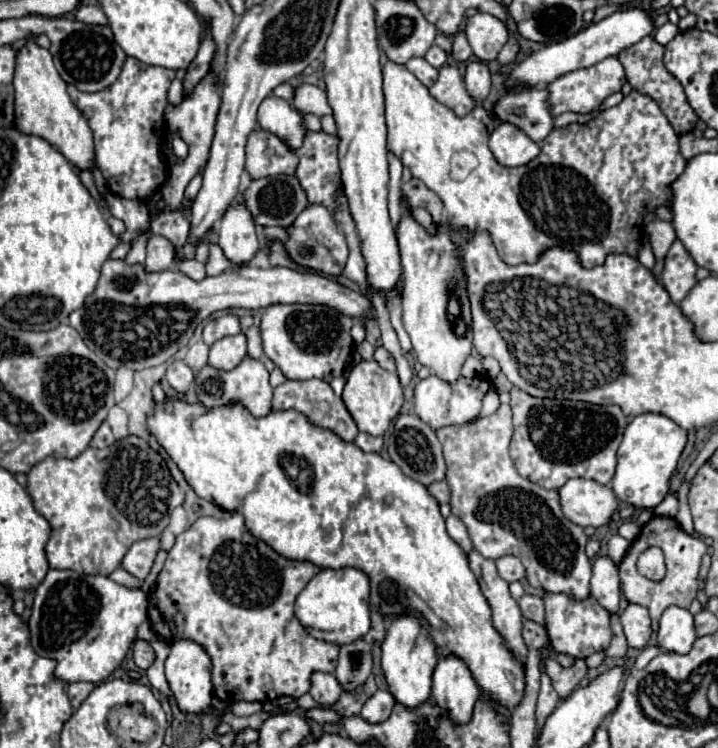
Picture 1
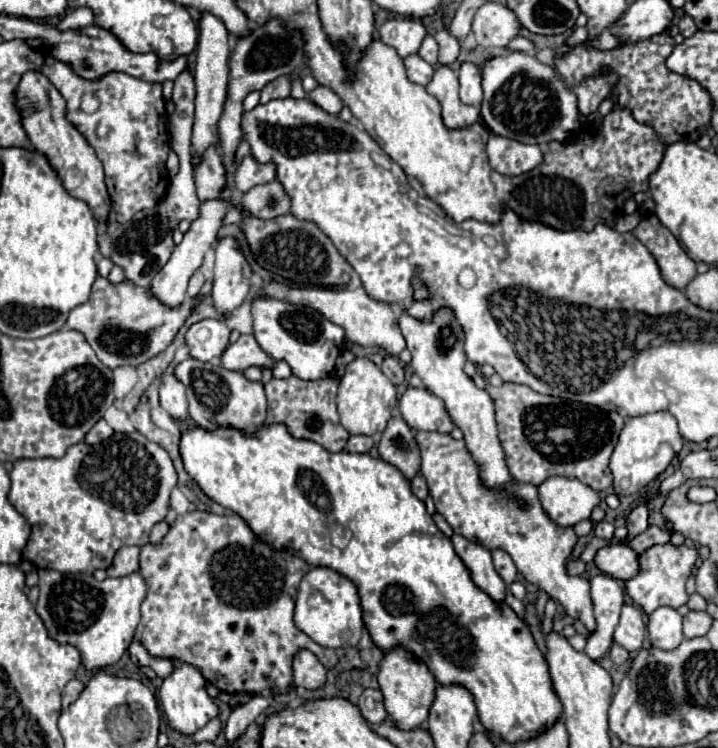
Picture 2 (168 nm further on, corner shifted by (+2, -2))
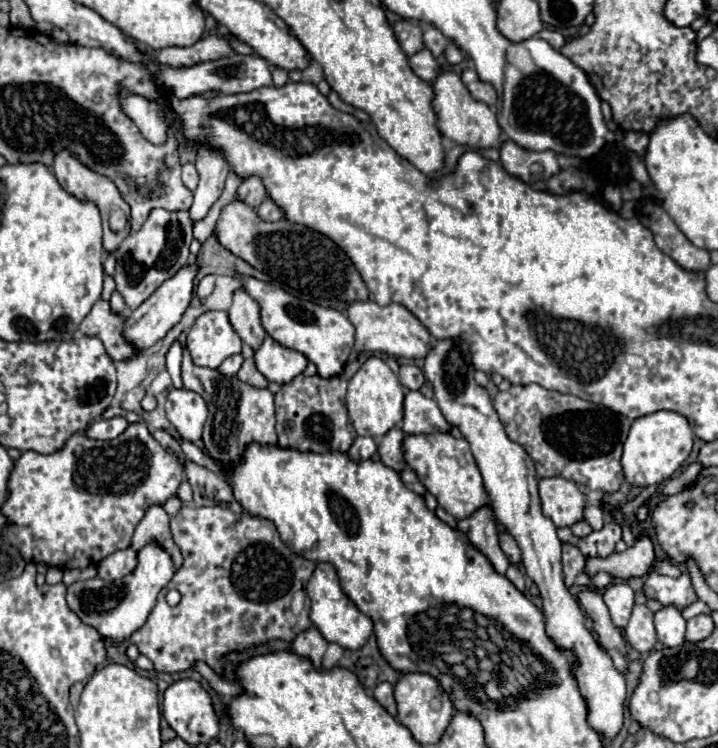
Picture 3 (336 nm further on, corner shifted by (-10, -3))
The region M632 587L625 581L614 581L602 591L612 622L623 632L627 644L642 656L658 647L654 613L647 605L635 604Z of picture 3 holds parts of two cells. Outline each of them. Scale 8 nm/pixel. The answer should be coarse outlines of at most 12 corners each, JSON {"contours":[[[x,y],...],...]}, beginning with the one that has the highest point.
{"contours":[[[625,581],[602,591],[612,622],[621,631],[628,625],[635,594]],[[634,605],[622,632],[642,656],[658,647],[654,613]]]}

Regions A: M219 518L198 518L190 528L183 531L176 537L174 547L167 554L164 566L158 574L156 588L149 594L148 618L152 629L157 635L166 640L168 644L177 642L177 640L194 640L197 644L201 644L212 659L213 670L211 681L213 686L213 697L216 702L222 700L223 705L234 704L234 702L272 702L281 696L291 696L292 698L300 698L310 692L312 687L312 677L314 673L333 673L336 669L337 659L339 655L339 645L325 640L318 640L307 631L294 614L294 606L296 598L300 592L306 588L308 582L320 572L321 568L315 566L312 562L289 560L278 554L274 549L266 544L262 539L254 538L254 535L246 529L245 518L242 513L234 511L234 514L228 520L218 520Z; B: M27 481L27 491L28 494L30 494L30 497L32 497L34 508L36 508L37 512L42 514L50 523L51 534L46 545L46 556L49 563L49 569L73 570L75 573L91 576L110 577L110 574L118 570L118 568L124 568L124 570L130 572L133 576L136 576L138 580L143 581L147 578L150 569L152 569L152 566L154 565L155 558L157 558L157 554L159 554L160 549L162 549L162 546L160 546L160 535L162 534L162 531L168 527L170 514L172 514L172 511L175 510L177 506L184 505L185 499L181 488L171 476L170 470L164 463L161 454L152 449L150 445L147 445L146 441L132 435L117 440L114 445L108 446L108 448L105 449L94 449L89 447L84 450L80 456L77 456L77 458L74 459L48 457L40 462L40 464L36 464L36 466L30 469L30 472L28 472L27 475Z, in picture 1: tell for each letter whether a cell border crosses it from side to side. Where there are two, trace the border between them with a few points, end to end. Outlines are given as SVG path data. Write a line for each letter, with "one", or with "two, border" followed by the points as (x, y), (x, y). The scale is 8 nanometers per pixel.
A: one
B: two, border (159, 537), (153, 536), (136, 541), (125, 553), (121, 567)

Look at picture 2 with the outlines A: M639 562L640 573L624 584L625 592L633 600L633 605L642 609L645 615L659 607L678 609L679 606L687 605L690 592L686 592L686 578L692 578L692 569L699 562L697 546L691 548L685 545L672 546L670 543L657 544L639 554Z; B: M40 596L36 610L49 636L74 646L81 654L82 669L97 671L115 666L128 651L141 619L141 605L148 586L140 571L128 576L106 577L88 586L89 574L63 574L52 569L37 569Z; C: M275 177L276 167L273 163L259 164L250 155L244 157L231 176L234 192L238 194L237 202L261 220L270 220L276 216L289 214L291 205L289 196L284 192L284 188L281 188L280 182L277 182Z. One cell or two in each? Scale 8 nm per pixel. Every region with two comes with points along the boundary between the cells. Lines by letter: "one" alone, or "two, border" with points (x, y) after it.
A: one
B: one
C: two, border (275, 179), (255, 185), (238, 196)

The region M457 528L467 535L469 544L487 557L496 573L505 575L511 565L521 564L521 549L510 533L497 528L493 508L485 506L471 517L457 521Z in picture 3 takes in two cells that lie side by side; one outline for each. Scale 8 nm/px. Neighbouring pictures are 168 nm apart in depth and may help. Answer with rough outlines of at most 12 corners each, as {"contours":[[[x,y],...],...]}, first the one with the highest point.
{"contours":[[[485,506],[457,521],[469,544],[496,573],[511,563],[499,545],[493,508]],[[503,529],[499,545],[511,565],[521,564],[522,553],[514,537]]]}

